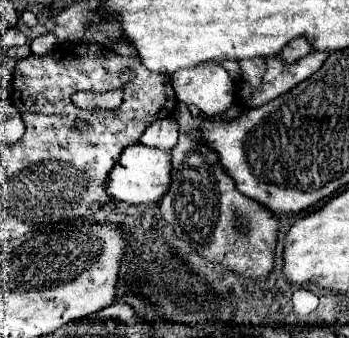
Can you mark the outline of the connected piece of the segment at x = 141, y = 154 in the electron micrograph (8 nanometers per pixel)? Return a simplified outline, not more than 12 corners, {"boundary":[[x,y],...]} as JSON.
{"boundary":[[136,143],[122,151],[106,191],[130,205],[158,203],[170,153]]}

